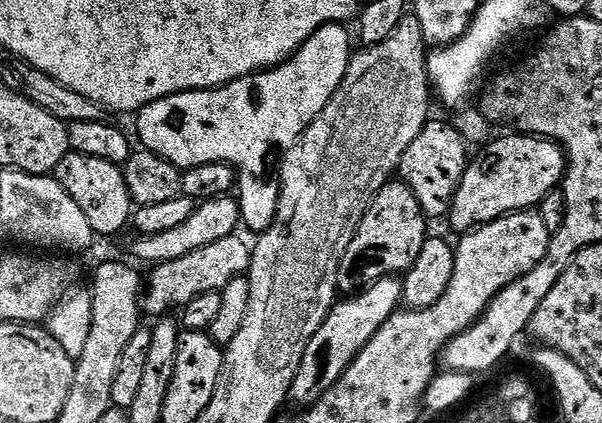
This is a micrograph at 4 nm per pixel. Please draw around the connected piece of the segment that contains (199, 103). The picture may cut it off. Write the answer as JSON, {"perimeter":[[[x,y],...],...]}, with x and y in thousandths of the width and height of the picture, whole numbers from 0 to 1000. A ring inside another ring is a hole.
{"perimeter":[[[542,54],[507,106],[492,116],[482,139],[449,158],[444,168],[425,168],[374,206],[352,206],[347,215],[302,215],[281,229],[267,229],[231,265],[224,300],[231,307],[236,355],[261,362],[289,395],[309,400],[342,385],[382,385],[392,400],[424,400],[449,371],[450,357],[473,362],[503,322],[507,305],[547,248],[553,220],[566,201],[583,149],[586,109],[578,66],[566,54]]]}

